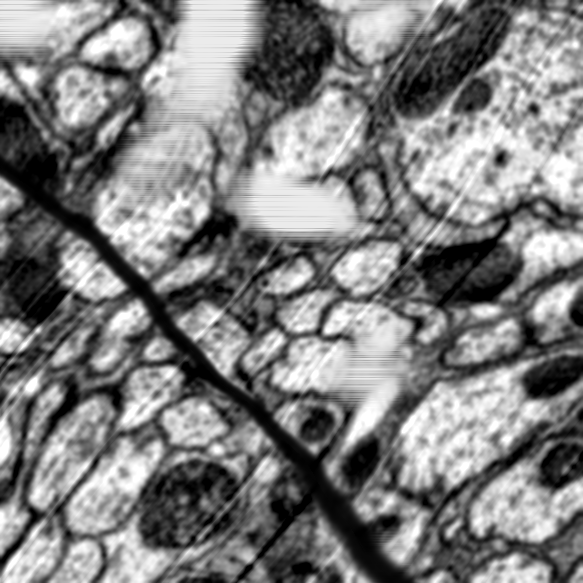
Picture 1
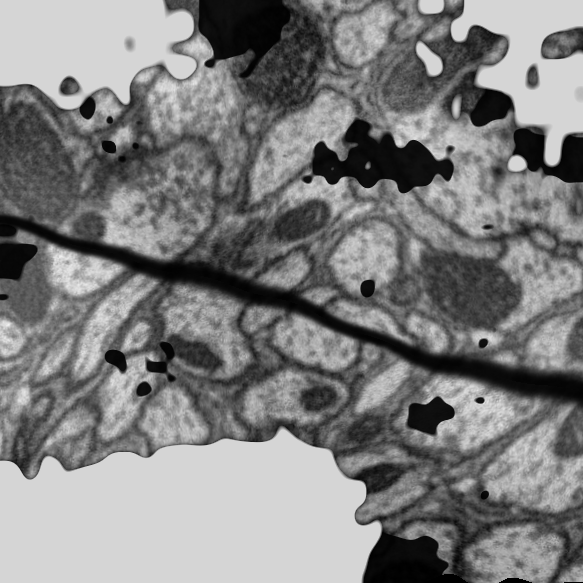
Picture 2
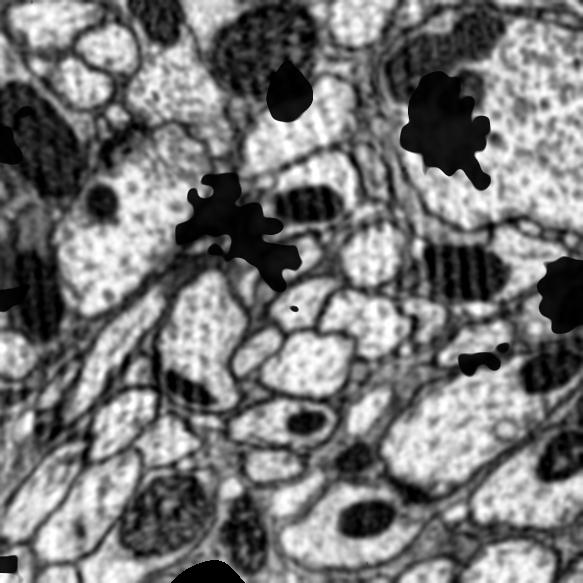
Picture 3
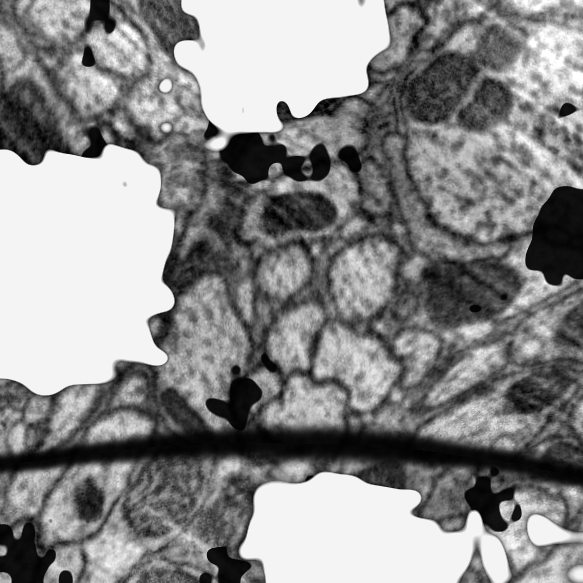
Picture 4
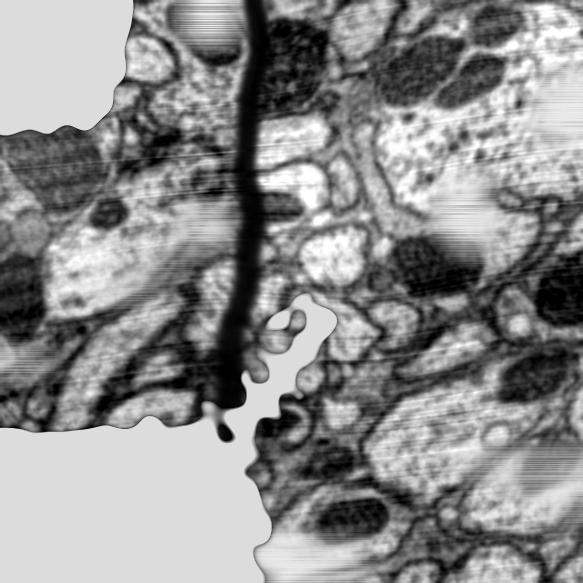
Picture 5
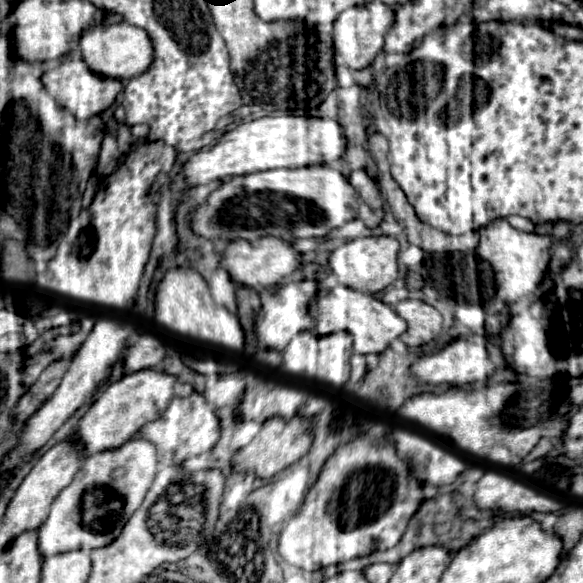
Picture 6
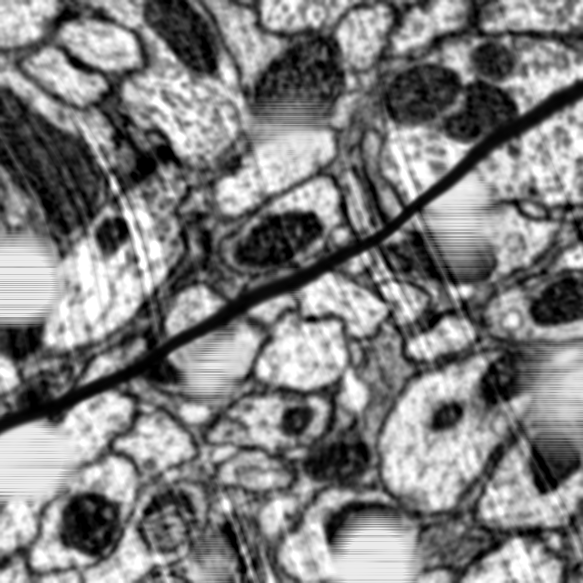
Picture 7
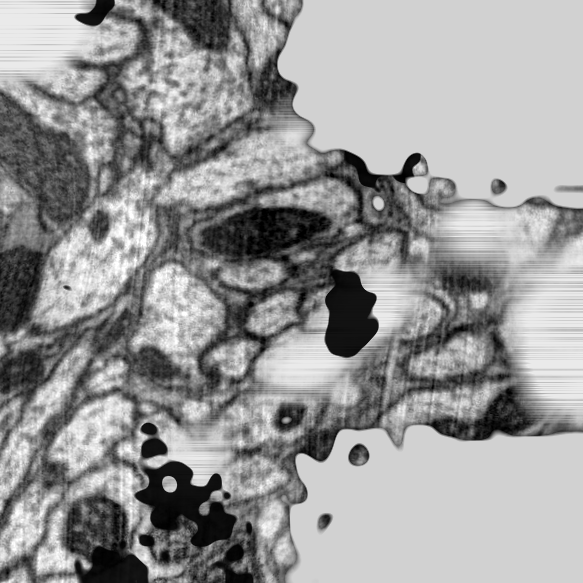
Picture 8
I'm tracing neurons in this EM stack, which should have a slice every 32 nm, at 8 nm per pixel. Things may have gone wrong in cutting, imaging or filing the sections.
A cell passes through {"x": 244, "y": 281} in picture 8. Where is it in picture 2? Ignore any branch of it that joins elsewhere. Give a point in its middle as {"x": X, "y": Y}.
{"x": 285, "y": 276}

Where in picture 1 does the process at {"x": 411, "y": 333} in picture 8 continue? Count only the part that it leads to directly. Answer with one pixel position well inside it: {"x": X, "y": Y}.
{"x": 432, "y": 321}

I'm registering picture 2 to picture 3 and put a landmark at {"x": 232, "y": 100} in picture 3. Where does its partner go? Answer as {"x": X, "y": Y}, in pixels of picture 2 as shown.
{"x": 247, "y": 109}

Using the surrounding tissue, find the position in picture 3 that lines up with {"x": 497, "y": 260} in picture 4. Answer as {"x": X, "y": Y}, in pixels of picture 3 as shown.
{"x": 481, "y": 247}

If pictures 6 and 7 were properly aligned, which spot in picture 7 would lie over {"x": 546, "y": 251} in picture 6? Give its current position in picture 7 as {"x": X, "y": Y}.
{"x": 555, "y": 236}

